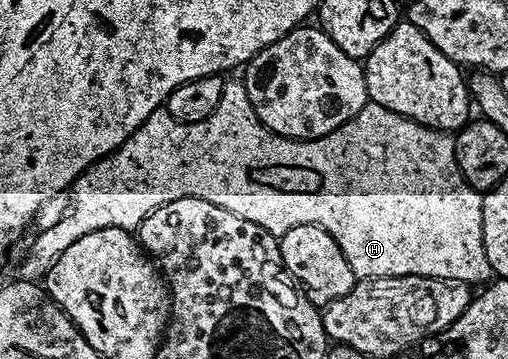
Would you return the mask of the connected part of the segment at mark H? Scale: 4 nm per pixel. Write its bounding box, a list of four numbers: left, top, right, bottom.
[18,80,490,284]

